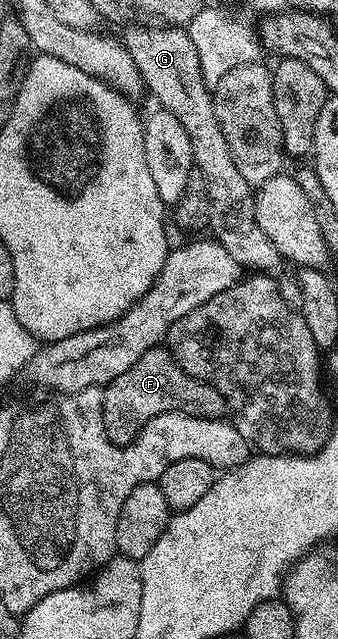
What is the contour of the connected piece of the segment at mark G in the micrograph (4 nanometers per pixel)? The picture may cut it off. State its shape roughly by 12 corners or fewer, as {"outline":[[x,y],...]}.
{"outline":[[127,26],[157,106],[188,133],[208,227],[254,273],[284,260],[256,225],[185,30]]}

